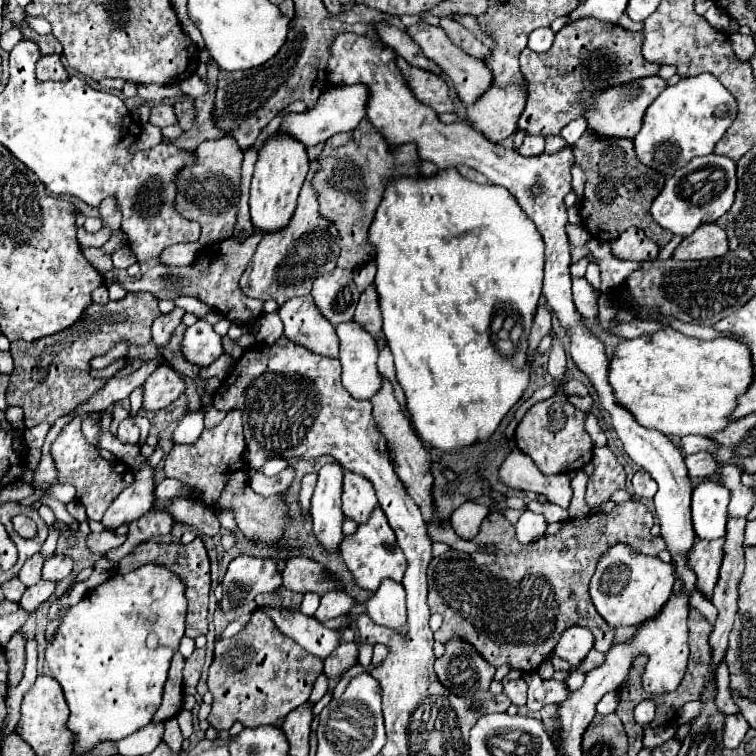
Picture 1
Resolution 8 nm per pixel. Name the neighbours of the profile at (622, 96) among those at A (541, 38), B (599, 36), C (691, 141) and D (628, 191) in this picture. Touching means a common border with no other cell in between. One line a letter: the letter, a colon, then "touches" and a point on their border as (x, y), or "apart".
A: apart
B: touches (614, 86)
C: touches (647, 109)
D: touches (609, 136)

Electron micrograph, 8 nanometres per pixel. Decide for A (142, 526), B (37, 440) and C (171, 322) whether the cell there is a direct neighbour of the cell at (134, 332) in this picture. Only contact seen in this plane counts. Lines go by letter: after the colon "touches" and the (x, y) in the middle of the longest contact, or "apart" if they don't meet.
A: apart
B: touches (38, 424)
C: touches (152, 324)

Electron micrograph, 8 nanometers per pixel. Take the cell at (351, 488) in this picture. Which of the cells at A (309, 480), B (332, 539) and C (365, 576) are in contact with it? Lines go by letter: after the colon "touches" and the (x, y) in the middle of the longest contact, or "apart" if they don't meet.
A: apart
B: touches (341, 494)
C: touches (369, 515)

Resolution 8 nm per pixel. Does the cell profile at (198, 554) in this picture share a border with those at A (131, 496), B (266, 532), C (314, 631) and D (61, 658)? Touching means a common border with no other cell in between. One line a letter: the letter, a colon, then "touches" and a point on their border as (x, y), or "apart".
A: apart
B: apart
C: apart
D: touches (182, 581)

